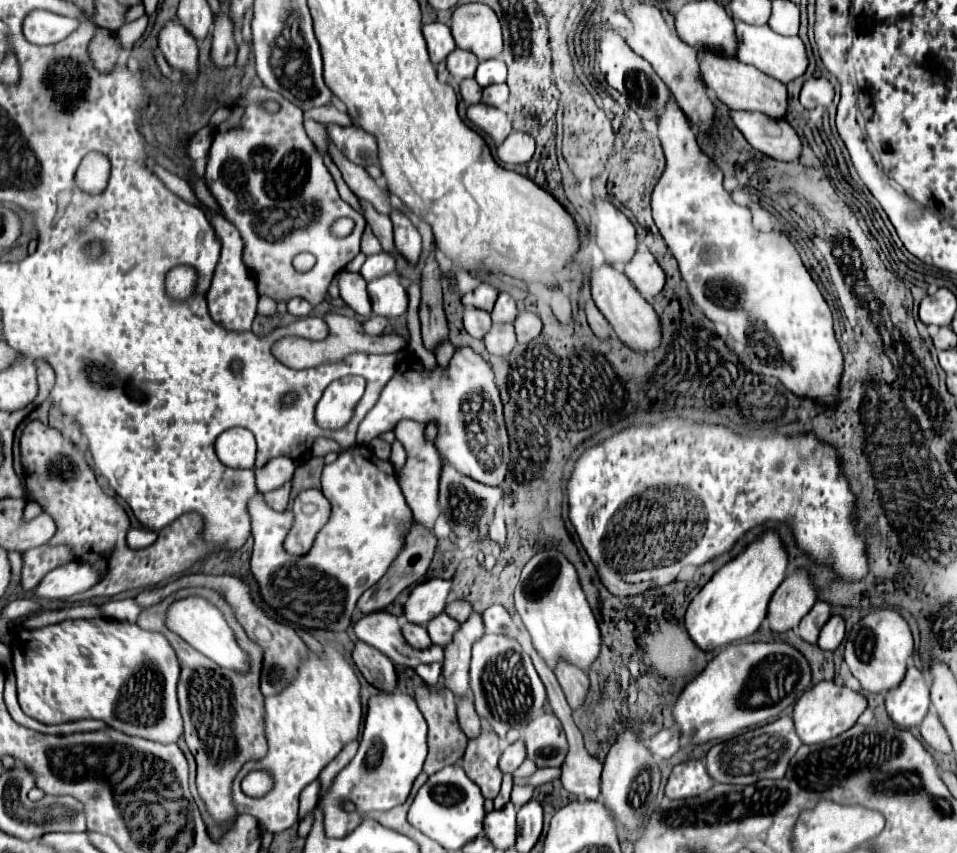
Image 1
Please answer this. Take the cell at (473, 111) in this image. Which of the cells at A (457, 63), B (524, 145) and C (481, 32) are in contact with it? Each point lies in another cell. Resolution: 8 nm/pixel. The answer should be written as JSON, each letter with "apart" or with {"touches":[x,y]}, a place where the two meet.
{"A":"apart","B":{"touches":[504,139]},"C":"apart"}

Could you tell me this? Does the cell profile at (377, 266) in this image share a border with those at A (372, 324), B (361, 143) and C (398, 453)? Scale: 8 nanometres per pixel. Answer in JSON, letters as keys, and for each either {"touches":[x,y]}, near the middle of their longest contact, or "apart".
{"A":"apart","B":"apart","C":"apart"}

